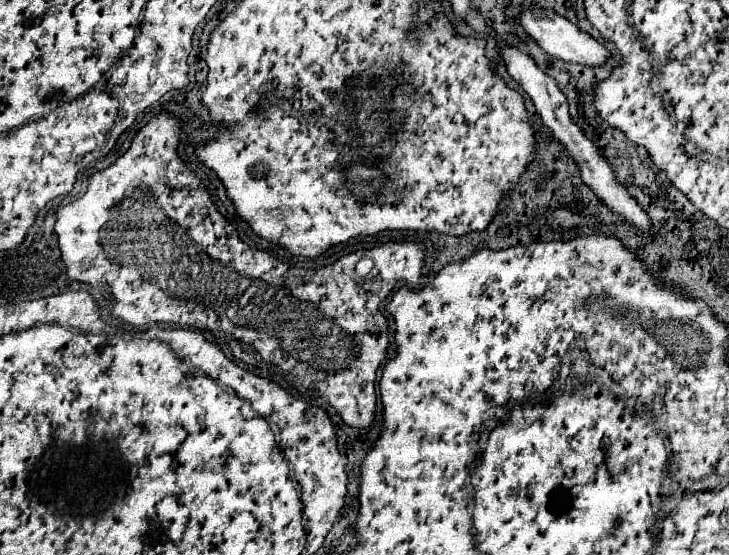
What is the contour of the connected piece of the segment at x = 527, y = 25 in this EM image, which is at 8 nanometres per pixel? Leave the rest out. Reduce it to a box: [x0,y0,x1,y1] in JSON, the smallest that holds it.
[519,9,609,65]

